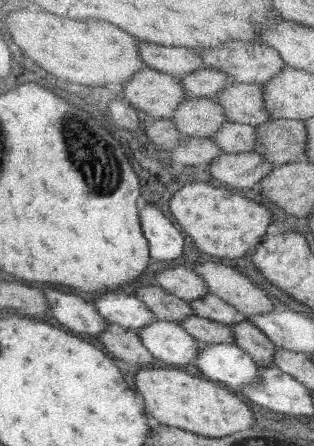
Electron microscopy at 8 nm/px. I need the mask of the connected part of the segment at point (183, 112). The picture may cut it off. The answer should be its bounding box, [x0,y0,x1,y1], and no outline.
[171,97,230,138]

